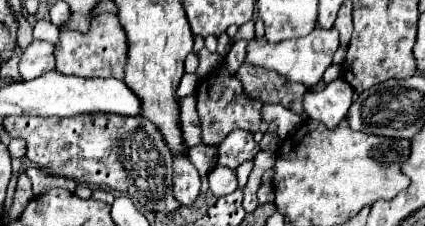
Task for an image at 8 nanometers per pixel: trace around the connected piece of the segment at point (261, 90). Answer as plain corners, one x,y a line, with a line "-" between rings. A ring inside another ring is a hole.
243,63
237,71
237,77
241,79
245,93
249,97
261,99
263,103
277,103
283,105
285,109
301,115
303,113
303,95
305,95
305,85
287,81
285,77
277,75
271,69
255,67
249,63

